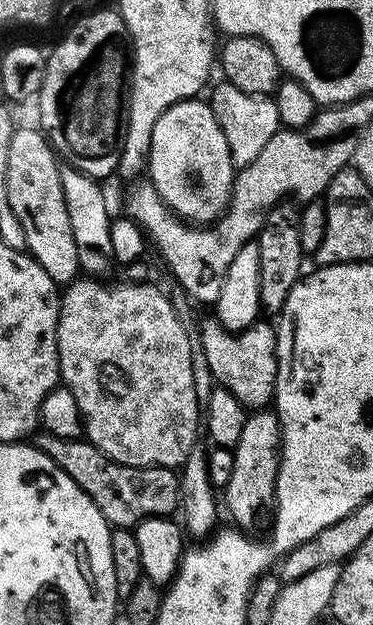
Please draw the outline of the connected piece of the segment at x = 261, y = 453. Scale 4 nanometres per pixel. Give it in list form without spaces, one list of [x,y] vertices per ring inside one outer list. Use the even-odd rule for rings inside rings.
[[[253,411],[246,416],[243,436],[232,449],[235,467],[231,471],[231,483],[223,491],[223,505],[233,516],[232,524],[238,530],[249,531],[257,521],[265,501],[272,502],[277,488],[277,468],[281,465],[279,446],[281,444],[281,422],[276,412]]]

